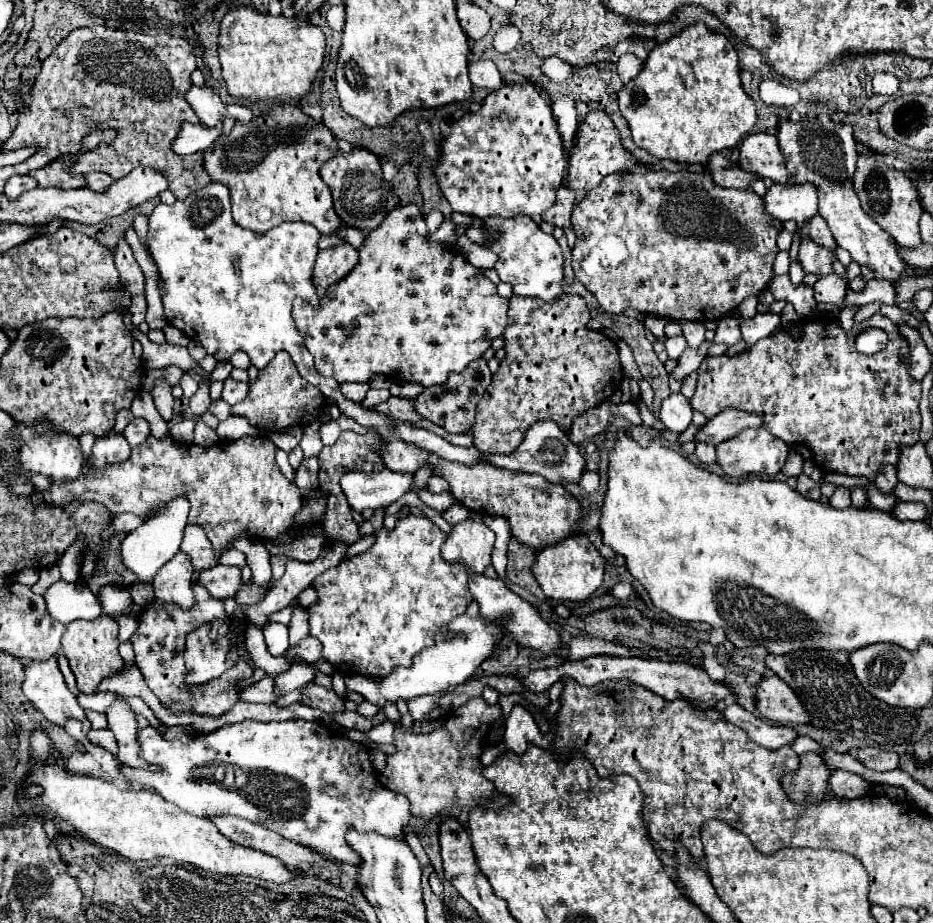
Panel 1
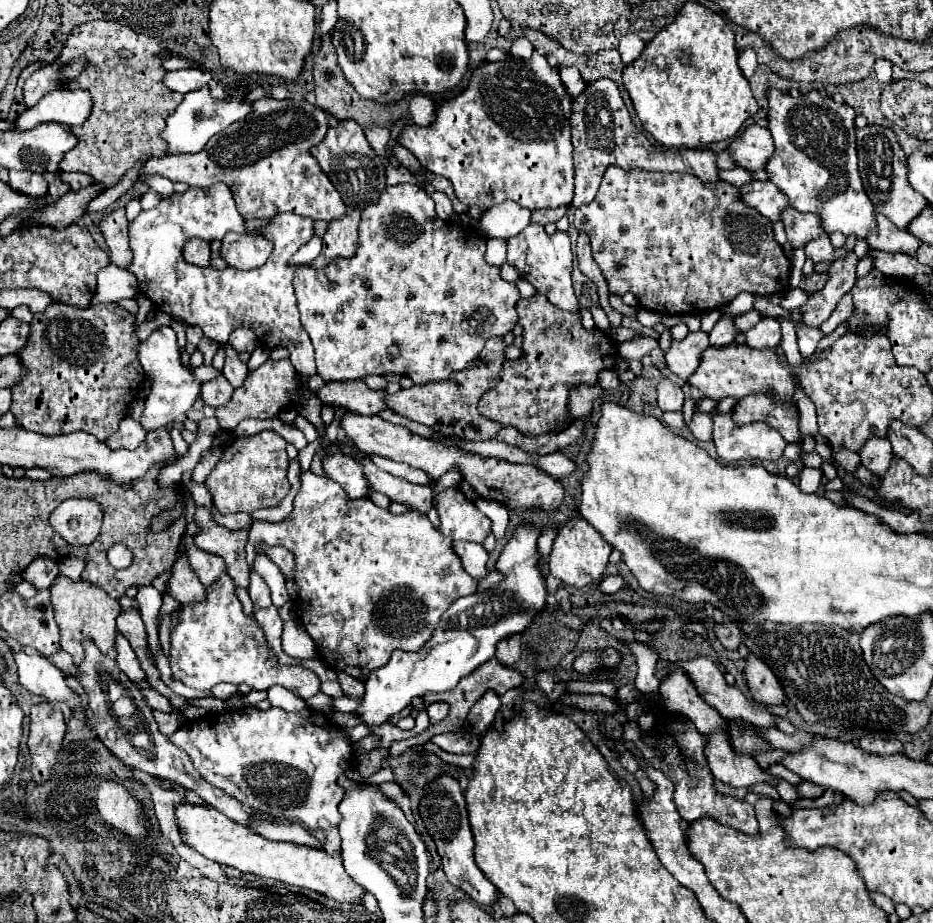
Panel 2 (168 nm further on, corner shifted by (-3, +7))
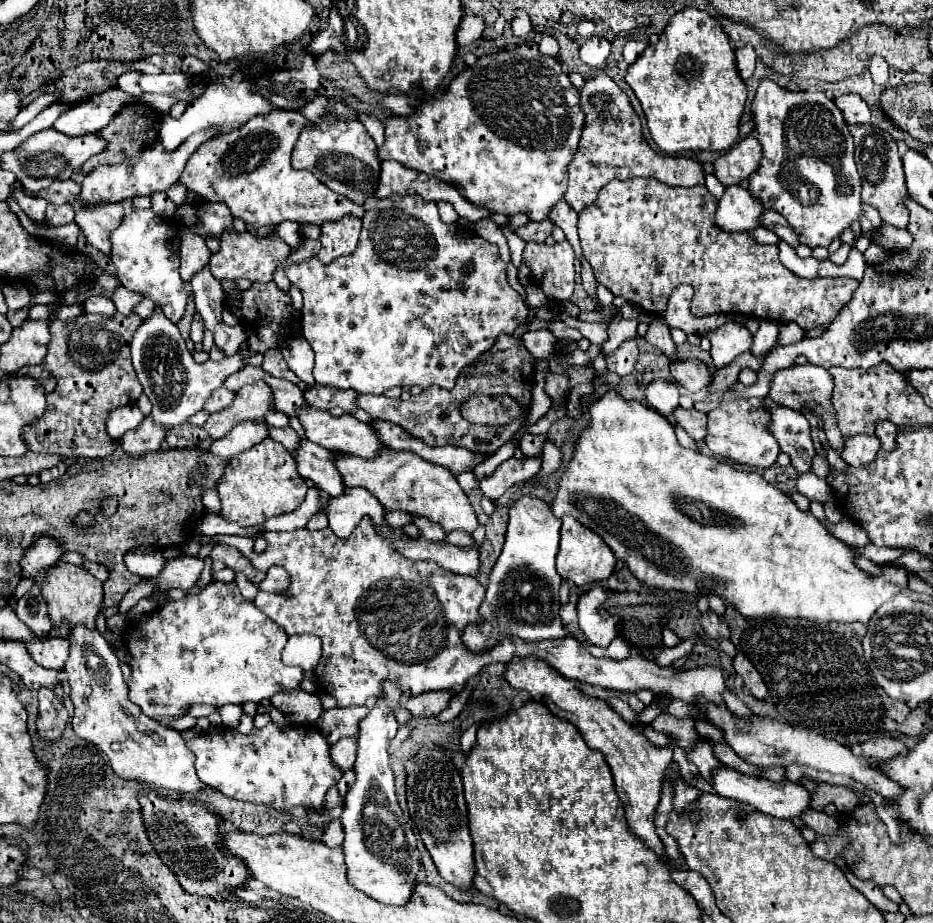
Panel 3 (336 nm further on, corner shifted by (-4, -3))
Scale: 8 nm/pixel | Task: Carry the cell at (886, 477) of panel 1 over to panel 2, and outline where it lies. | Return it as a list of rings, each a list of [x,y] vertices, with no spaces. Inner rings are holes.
[[[871,438],[861,448],[861,462],[875,476],[883,476],[891,460],[893,460],[893,452],[887,438]]]

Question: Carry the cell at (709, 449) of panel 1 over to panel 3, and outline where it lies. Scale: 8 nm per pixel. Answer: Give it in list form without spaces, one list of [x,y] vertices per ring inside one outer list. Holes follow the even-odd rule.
[[[676,408],[672,412],[674,420],[678,426],[682,426],[696,442],[704,440],[706,436],[706,414],[698,412],[698,410],[684,410],[684,408]]]

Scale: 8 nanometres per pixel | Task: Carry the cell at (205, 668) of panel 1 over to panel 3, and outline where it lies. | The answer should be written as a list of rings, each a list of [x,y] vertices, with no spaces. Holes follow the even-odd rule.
[[[210,582],[200,596],[186,596],[182,600],[166,602],[162,608],[148,616],[146,624],[136,624],[126,634],[126,648],[132,656],[132,680],[128,680],[130,700],[140,710],[168,726],[168,718],[180,718],[188,714],[192,704],[246,704],[270,698],[278,688],[298,688],[302,680],[302,668],[286,666],[280,652],[288,640],[288,634],[274,624],[254,602],[246,600],[236,582]]]

